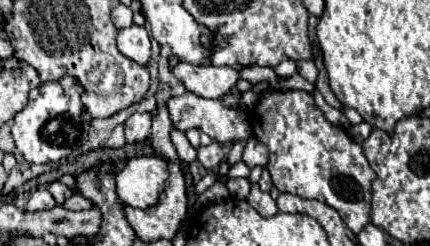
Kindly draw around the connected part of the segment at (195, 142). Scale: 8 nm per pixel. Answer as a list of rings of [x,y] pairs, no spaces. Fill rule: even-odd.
[[[189,130],[189,132],[185,132],[187,134],[187,138],[189,138],[189,142],[191,142],[191,146],[201,146],[201,144],[211,144],[213,142],[213,138],[209,138],[207,134],[203,134],[203,132],[199,132],[199,130]]]

